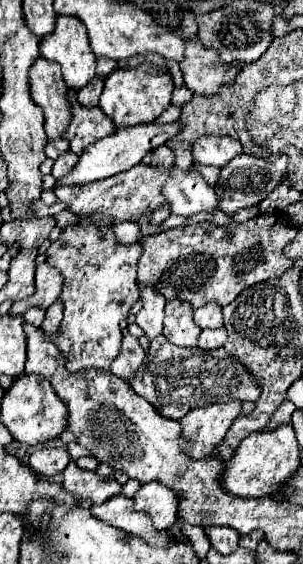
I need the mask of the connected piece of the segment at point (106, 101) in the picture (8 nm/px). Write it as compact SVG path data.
M138 65L136 69L116 69L104 81L100 109L114 121L116 127L152 123L170 105L172 91L174 91L172 75L166 71L156 71L152 65Z

